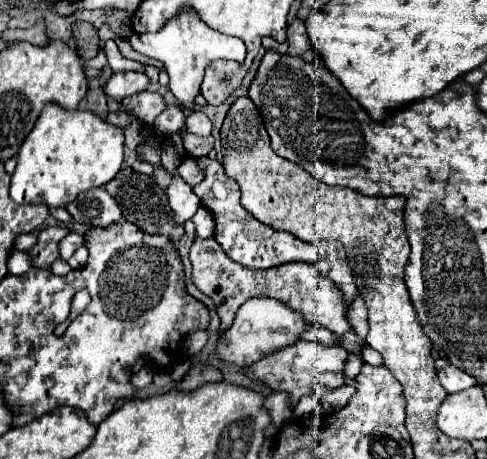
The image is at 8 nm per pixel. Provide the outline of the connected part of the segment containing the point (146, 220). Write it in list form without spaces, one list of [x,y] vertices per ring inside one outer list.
[[[125,169],[125,171],[119,171],[115,179],[111,179],[105,189],[117,199],[117,203],[121,205],[123,209],[123,217],[129,221],[129,223],[135,223],[137,227],[141,227],[143,231],[147,233],[159,233],[159,235],[165,235],[169,237],[171,241],[179,241],[181,235],[183,235],[183,229],[177,227],[173,223],[173,215],[171,215],[171,209],[167,205],[167,195],[165,191],[155,183],[153,177],[149,175],[143,175],[143,173],[137,173],[133,169]]]

